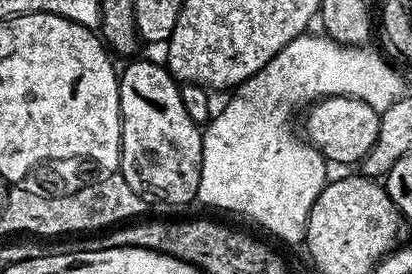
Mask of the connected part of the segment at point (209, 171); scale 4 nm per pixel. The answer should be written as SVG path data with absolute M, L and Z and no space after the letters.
M303 33L288 41L288 45L284 45L284 49L280 49L280 53L276 53L264 69L255 71L252 78L239 83L222 111L217 112L202 131L201 179L197 200L212 207L248 215L286 241L303 240L312 205L328 182L325 156L307 140L298 139L292 129L288 119L294 113L293 107L305 108L311 101L332 95L347 95L375 109L385 109L391 107L396 98L394 71L373 51L373 46L347 45L337 43L322 33L310 34Z

